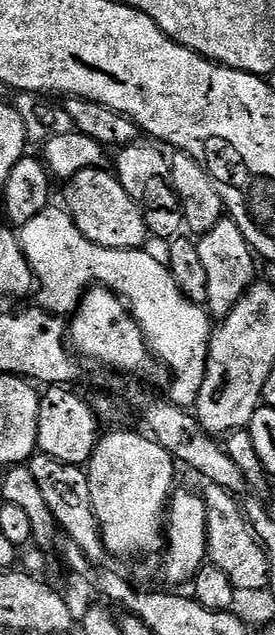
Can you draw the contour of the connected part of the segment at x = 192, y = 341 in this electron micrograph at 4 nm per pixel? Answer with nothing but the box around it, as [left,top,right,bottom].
[19,206,215,409]

